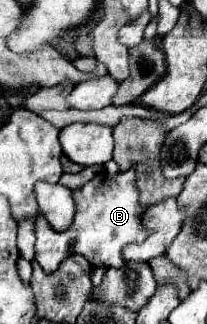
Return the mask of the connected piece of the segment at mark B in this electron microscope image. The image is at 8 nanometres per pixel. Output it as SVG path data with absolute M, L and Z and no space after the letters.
M134 170L120 172L116 178L110 178L108 174L98 174L94 180L76 188L72 194L76 202L76 216L68 230L64 232L50 230L44 216L38 214L36 224L34 224L34 234L36 234L34 260L42 266L46 274L52 274L58 268L58 264L70 254L84 256L92 266L122 268L124 260L122 260L120 250L126 244L142 242L148 236L148 230L144 230L140 224L144 210L138 204L138 190L134 186Z

